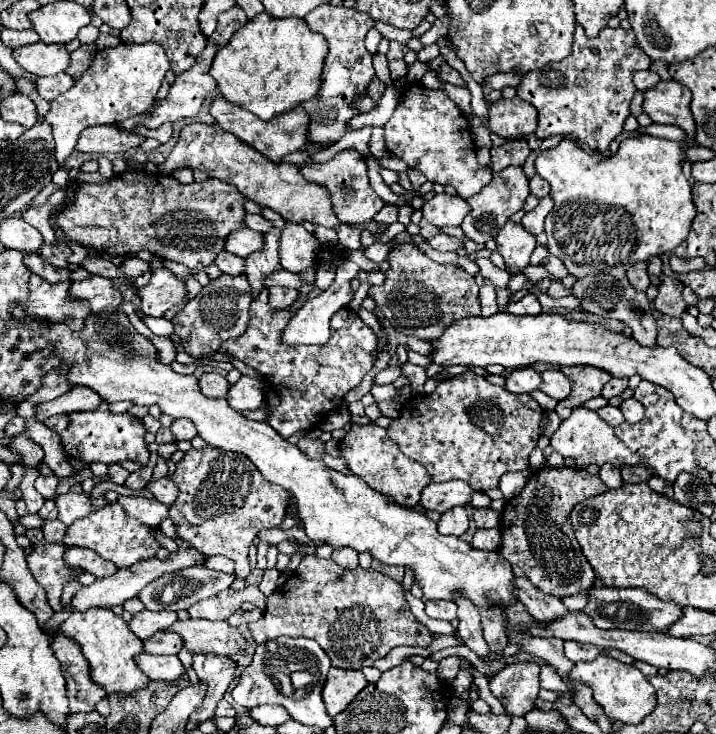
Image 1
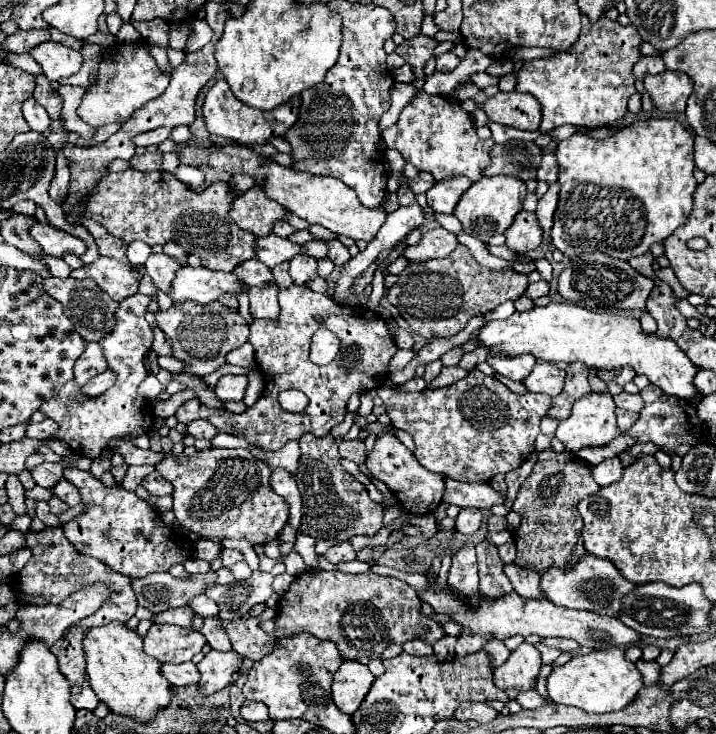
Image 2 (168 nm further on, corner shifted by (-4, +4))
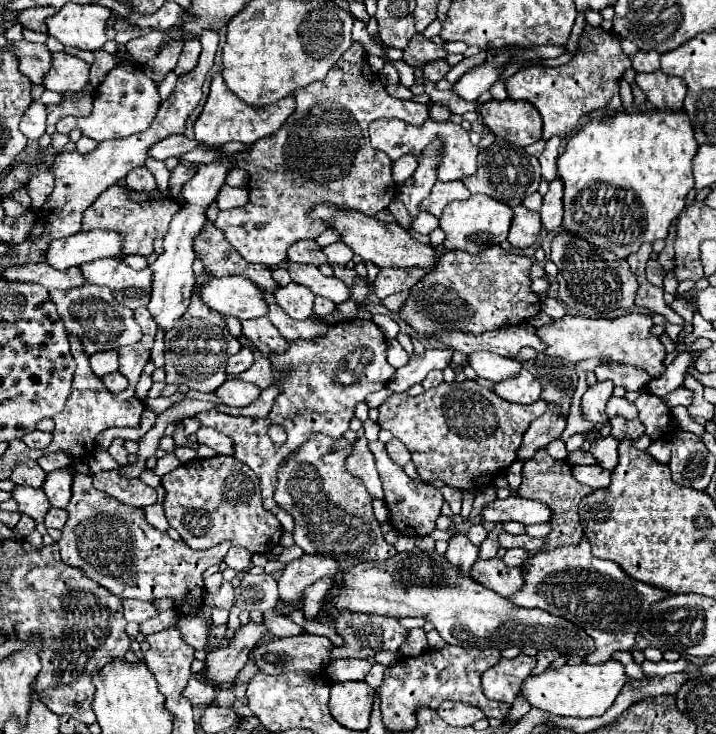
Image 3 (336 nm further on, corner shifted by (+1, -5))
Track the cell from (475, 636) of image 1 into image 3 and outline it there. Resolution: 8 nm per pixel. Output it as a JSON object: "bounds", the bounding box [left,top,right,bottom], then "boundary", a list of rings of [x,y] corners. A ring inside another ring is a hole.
{"bounds":[445,534,479,574],"boundary":[[[457,534],[449,540],[449,548],[445,552],[445,558],[453,564],[453,566],[459,566],[461,572],[469,574],[471,572],[471,566],[475,564],[479,556],[479,548],[467,538],[467,534]]]}

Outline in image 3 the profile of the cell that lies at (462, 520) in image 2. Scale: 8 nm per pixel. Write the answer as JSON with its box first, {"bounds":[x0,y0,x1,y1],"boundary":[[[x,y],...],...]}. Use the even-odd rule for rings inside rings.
{"bounds":[467,524,487,546],"boundary":[[[473,524],[473,526],[467,530],[467,536],[469,536],[469,540],[471,540],[473,544],[481,546],[481,542],[487,538],[487,530],[485,530],[481,524]]]}

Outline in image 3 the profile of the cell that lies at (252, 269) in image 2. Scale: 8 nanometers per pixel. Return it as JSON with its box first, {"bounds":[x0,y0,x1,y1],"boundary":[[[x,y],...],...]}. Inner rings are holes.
{"bounds":[265,292,333,342],"boundary":[[[271,292],[265,294],[265,300],[269,304],[269,320],[275,324],[275,328],[283,334],[287,342],[293,340],[311,340],[317,336],[327,334],[327,330],[333,326],[333,322],[325,318],[307,318],[307,320],[293,320],[275,304],[275,296]]]}

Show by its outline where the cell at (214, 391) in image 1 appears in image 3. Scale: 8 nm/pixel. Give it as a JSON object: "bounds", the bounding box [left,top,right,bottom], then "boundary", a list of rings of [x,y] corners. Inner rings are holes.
{"bounds":[215,380,261,408],"boundary":[[[227,380],[215,390],[215,394],[223,400],[223,404],[243,408],[243,406],[253,404],[259,398],[261,388],[243,380]]]}

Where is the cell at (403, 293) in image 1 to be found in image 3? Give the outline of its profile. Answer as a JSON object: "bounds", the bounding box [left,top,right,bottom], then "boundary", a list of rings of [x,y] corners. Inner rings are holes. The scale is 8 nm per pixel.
{"bounds":[399,246,541,336],"boundary":[[[491,246],[477,256],[447,252],[435,272],[411,288],[411,296],[399,316],[421,336],[443,328],[483,334],[503,326],[519,326],[541,312],[541,300],[531,290],[531,264],[533,260],[529,256],[507,252],[501,246]]]}

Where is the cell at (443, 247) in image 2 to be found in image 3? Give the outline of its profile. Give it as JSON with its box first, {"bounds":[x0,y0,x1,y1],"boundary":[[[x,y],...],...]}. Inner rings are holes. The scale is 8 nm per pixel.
{"bounds":[373,268,425,298],"boundary":[[[383,268],[375,282],[373,282],[373,292],[379,298],[387,298],[399,290],[409,290],[413,288],[421,278],[425,276],[423,270],[419,268],[411,268],[411,270],[403,270],[403,268]]]}

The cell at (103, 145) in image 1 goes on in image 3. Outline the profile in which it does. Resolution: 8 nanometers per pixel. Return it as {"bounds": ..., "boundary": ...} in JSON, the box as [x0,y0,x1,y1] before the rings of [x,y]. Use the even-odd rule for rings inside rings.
{"bounds":[149,134,199,160],"boundary":[[[183,134],[181,136],[169,136],[161,142],[157,142],[151,150],[149,150],[149,156],[157,158],[157,160],[167,160],[169,156],[175,156],[175,158],[181,158],[185,152],[193,150],[199,142],[197,140],[189,140],[185,138]]]}

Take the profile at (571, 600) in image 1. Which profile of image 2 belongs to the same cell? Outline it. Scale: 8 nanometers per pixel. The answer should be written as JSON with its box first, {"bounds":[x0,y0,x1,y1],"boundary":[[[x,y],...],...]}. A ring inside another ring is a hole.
{"bounds":[540,553,636,617],"boundary":[[[586,553],[572,569],[548,569],[546,573],[542,573],[540,587],[544,595],[556,605],[568,609],[588,609],[594,613],[616,617],[620,613],[620,599],[636,585],[626,581],[620,575],[620,571],[612,565],[612,561]]]}

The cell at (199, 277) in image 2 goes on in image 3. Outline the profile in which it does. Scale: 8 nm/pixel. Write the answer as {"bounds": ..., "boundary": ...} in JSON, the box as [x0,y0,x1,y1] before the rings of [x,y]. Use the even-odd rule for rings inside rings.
{"bounds":[201,276,267,320],"boundary":[[[243,276],[213,278],[201,286],[201,300],[223,316],[237,316],[239,320],[267,316],[267,302],[263,302],[263,288]]]}

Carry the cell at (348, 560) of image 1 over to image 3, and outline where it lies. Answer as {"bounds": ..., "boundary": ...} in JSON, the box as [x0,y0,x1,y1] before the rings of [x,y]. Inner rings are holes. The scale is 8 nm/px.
{"bounds":[279,554,339,600],"boundary":[[[303,554],[285,566],[283,576],[279,578],[279,594],[281,598],[293,600],[293,596],[299,596],[313,582],[325,576],[331,578],[331,574],[335,576],[337,572],[339,568],[333,558],[321,554]]]}

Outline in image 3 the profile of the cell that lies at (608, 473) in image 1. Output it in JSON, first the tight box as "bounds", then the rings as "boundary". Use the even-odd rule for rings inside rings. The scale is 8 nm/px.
{"bounds":[573,464,611,490],"boundary":[[[593,464],[593,466],[573,466],[573,476],[577,478],[577,482],[587,484],[593,490],[607,488],[609,482],[611,482],[611,472],[603,470],[597,464]]]}

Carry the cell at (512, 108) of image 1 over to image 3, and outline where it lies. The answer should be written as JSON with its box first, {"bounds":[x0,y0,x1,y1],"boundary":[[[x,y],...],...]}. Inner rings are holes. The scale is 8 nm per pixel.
{"bounds":[479,98,541,148],"boundary":[[[511,98],[491,100],[481,104],[479,112],[491,132],[511,144],[525,148],[541,138],[541,114],[529,102],[515,102]]]}

